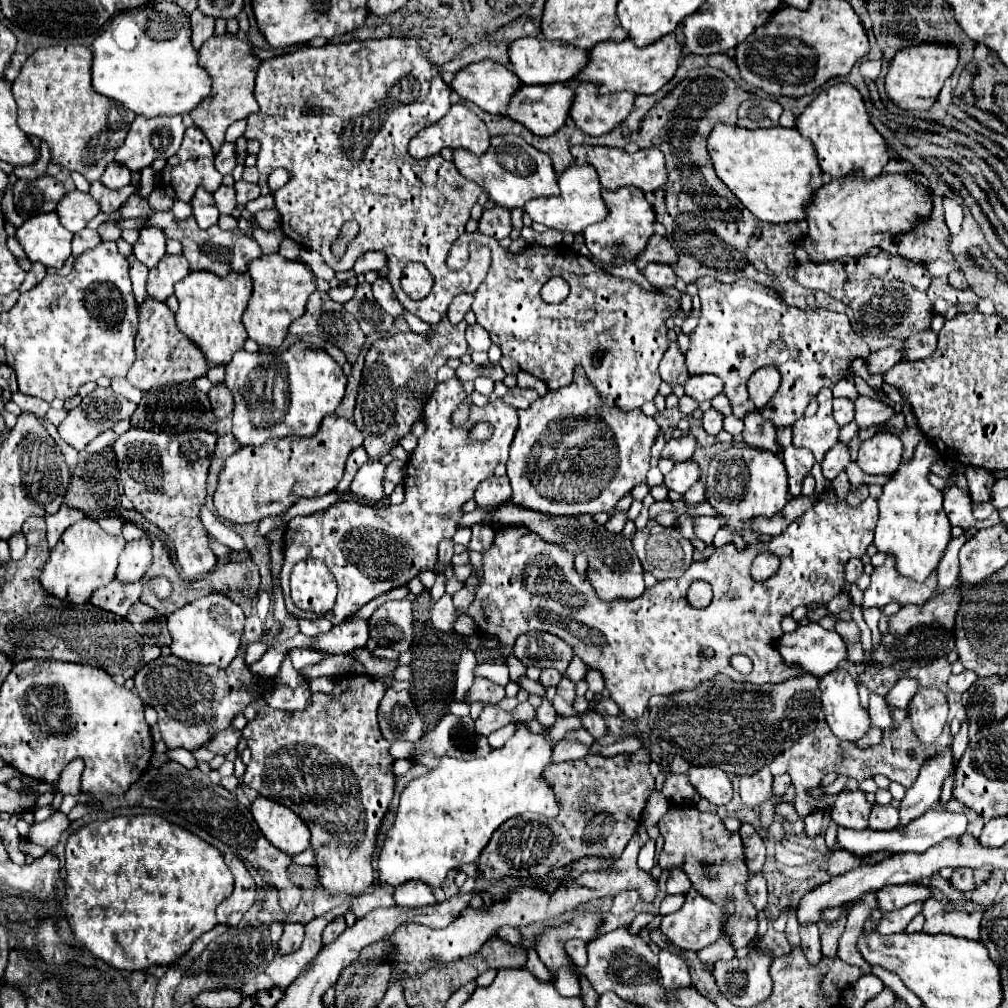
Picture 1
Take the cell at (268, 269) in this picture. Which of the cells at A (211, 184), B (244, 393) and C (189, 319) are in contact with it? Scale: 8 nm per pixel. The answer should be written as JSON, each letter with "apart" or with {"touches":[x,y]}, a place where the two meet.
{"A":"apart","B":{"touches":[270,349]},"C":{"touches":[247,304]}}

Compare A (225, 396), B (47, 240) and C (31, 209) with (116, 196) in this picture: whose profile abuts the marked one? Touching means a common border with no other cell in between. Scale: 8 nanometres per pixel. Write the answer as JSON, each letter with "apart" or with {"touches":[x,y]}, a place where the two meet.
{"A":"apart","B":"apart","C":"apart"}

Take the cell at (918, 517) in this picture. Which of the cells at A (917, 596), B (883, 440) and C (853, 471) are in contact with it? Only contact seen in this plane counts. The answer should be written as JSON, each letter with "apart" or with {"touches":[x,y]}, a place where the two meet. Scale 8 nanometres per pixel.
{"A":{"touches":[908,576]},"B":{"touches":[895,468]},"C":{"touches":[886,481]}}

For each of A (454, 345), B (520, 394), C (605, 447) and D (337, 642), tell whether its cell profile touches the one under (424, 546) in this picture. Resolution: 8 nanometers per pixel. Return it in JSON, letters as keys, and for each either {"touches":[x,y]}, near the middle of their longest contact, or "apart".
{"A":{"touches":[428,400]},"B":{"touches":[509,404]},"C":{"touches":[513,436]},"D":{"touches":[342,621]}}

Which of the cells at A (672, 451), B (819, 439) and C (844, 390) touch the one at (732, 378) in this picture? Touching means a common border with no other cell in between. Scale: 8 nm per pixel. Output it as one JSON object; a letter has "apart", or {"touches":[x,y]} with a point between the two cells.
{"A":"apart","B":{"touches":[820,389]},"C":{"touches":[839,380]}}

